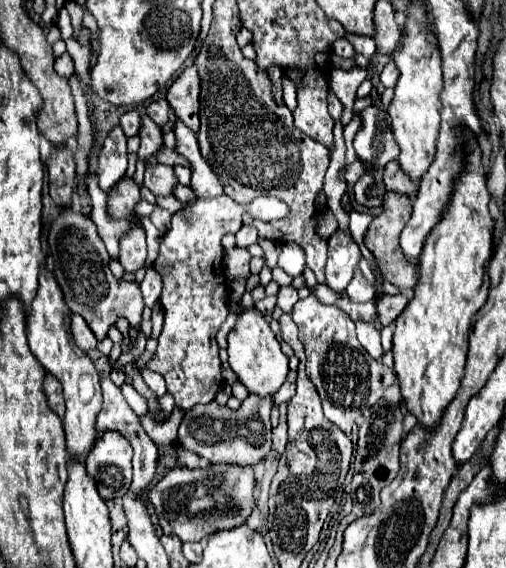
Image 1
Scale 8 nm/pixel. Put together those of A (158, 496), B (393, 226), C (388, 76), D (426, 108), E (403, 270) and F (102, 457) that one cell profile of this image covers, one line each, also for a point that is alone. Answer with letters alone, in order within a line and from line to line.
A
B E
C
D
F

